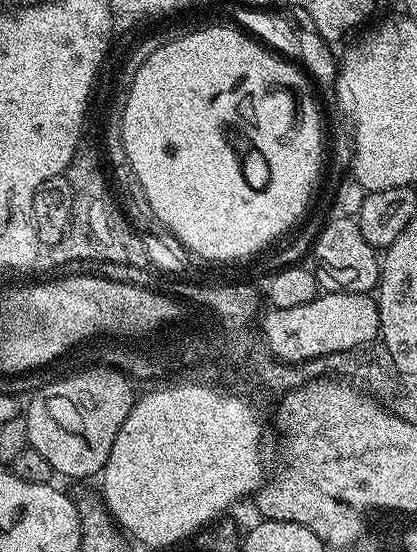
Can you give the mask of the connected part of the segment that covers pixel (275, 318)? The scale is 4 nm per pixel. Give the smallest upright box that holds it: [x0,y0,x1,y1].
[258,291,380,365]

